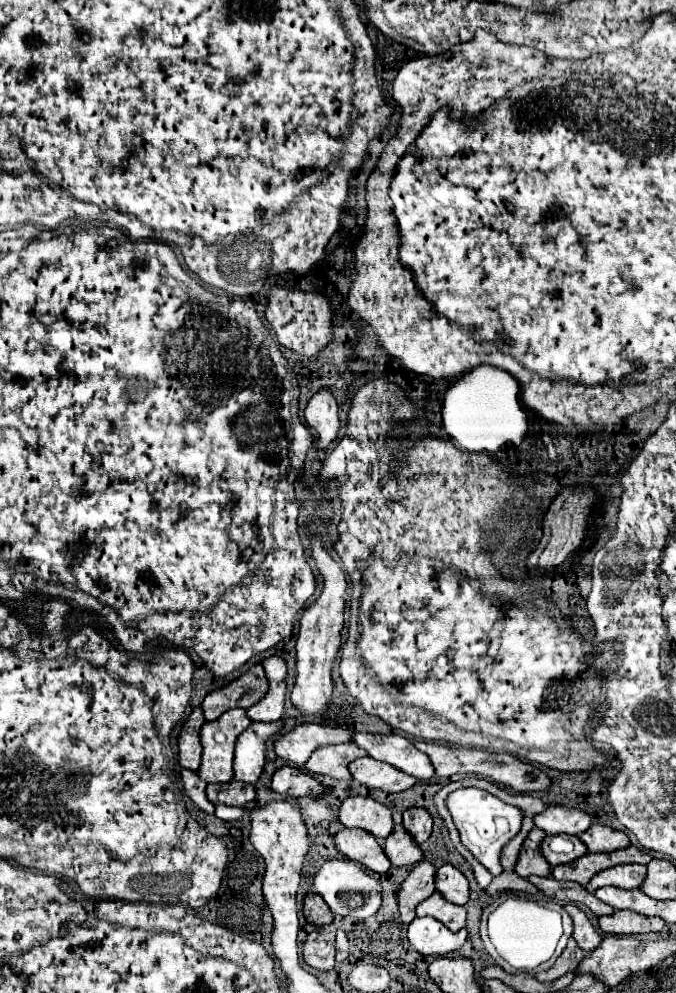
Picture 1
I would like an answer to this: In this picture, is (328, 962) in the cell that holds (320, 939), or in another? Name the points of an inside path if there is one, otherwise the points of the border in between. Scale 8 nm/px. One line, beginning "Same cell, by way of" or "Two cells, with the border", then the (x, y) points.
Same cell, by way of (327, 949), (330, 958)

